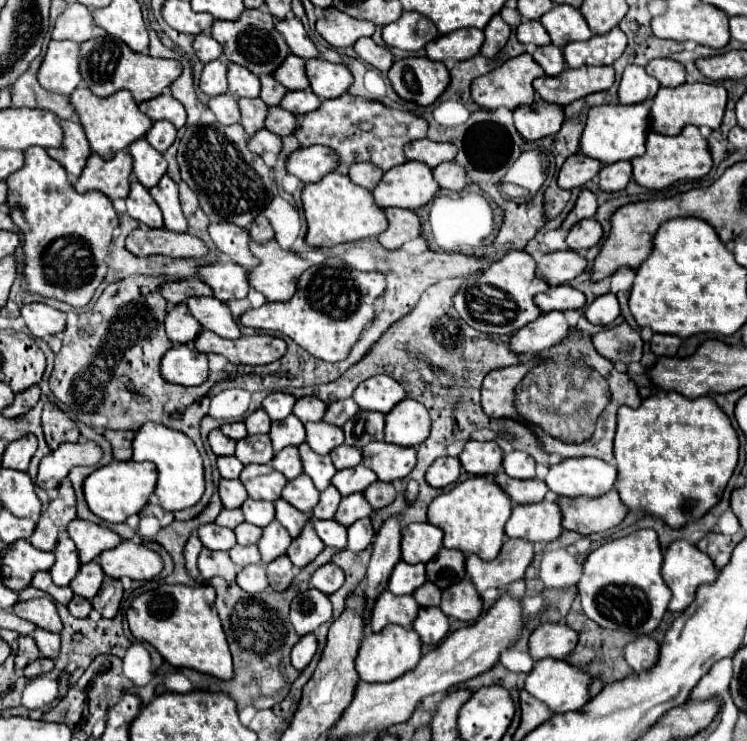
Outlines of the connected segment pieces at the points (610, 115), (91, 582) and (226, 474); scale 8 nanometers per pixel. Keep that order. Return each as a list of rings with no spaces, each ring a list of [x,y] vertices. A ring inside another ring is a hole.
[[[641,102],[641,106],[623,104],[603,104],[593,106],[587,116],[587,124],[579,142],[579,150],[589,158],[599,160],[603,166],[617,160],[631,160],[645,154],[645,138],[649,134],[649,108],[651,102]]]
[[[97,562],[81,564],[81,568],[79,568],[77,576],[71,580],[69,588],[71,588],[75,594],[79,594],[79,596],[91,600],[91,598],[97,594],[99,586],[101,586],[101,582],[103,582],[103,576],[105,576],[105,574],[103,574],[103,570],[101,570],[101,566],[99,566]]]
[[[219,456],[217,458],[217,468],[223,478],[239,478],[243,464],[235,456]]]

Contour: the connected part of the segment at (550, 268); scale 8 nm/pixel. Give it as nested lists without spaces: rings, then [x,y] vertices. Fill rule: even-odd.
[[[561,250],[561,252],[551,252],[539,258],[537,276],[551,286],[559,286],[559,284],[571,282],[585,268],[587,268],[587,260],[579,252]]]

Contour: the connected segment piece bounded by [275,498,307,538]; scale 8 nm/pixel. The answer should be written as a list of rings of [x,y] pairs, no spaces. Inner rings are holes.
[[[279,498],[275,502],[275,518],[289,530],[289,534],[293,538],[297,538],[297,534],[301,532],[301,526],[305,526],[305,522],[307,522],[307,514],[299,512],[297,508],[293,508],[283,498]]]

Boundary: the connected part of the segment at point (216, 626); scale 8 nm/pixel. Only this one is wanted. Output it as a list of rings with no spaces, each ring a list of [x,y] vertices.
[[[163,584],[157,590],[149,590],[133,598],[127,610],[129,630],[137,640],[155,646],[171,666],[193,668],[221,680],[229,680],[233,676],[233,664],[213,600],[215,590],[211,586],[191,588],[185,584]]]

